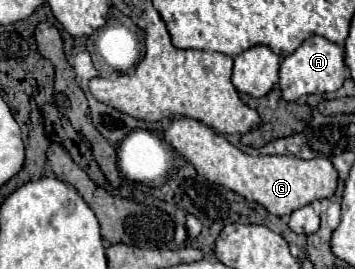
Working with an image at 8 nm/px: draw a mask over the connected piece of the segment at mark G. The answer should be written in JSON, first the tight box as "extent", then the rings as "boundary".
{"extent":[165,117,337,215],"boundary":[[[181,117],[165,131],[165,139],[197,169],[201,177],[215,185],[223,185],[249,201],[263,205],[273,215],[291,215],[295,209],[309,205],[313,199],[333,197],[337,187],[337,169],[329,159],[299,159],[291,155],[259,155],[251,157],[231,145],[209,125]]]}

